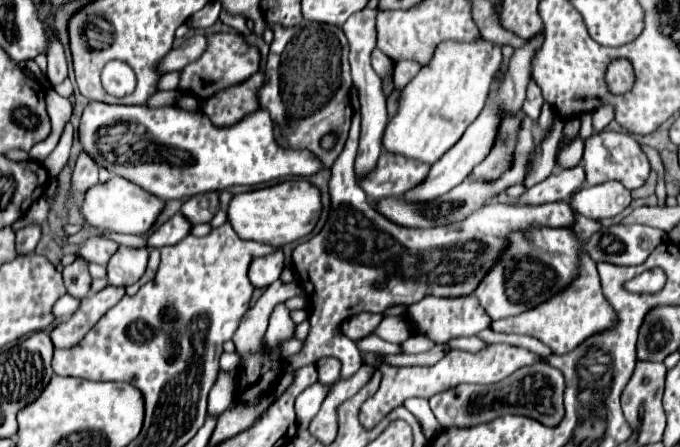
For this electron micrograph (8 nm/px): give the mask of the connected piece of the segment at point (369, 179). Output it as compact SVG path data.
M382 152L376 168L364 174L358 180L358 186L366 192L370 202L376 202L388 196L402 196L408 190L420 186L426 180L428 172L430 164L392 152Z

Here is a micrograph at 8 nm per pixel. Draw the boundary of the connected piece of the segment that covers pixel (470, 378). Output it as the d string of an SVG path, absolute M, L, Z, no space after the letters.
M488 344L486 348L482 348L476 354L466 352L466 350L450 350L434 366L408 366L408 368L382 366L380 370L382 370L384 378L382 378L380 390L364 402L364 410L360 410L360 422L362 422L364 428L376 426L376 422L380 422L390 410L400 406L404 402L404 398L410 398L410 396L430 398L432 394L436 394L440 390L446 390L446 388L452 388L452 386L458 386L462 382L494 384L494 382L510 376L518 368L528 366L530 360L532 360L532 352L528 352L524 348L516 348L516 346L510 346L510 344Z

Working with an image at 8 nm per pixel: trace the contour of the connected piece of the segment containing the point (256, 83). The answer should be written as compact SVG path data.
M256 72L252 78L248 78L248 82L222 90L218 96L204 102L202 112L208 114L214 126L220 128L240 122L246 114L252 114L252 110L256 112L260 108L258 90L260 86L264 86L264 80L264 72Z

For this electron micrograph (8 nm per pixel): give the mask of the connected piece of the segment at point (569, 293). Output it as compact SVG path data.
M588 252L580 254L580 266L578 266L578 276L560 292L544 300L542 304L534 306L532 310L526 310L522 314L494 320L492 330L498 332L512 332L512 334L528 334L550 346L552 352L556 354L566 354L572 350L572 346L580 344L588 334L594 334L596 330L606 330L614 326L616 314L608 306L608 300L604 298L600 290L600 280L598 280L598 270L596 262L588 256Z

